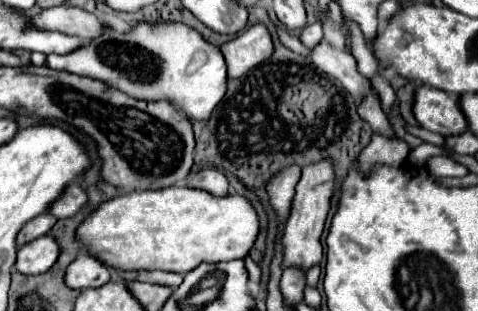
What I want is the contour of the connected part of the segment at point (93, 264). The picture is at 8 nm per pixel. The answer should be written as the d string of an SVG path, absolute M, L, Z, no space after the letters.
M83 251L77 255L77 259L69 265L65 283L73 289L85 289L85 287L101 287L111 279L109 267L101 263L91 253Z

